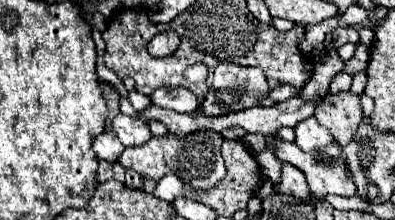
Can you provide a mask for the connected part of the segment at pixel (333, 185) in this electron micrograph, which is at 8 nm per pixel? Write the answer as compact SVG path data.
M281 138L275 142L275 156L279 162L283 164L293 164L295 168L299 168L307 182L309 182L309 188L311 188L311 194L313 198L321 200L325 194L339 194L339 196L355 196L355 184L353 184L353 178L351 178L351 172L345 164L345 158L343 158L343 150L337 142L331 142L329 146L321 148L321 150L315 150L315 152L303 152L295 142L283 142Z

